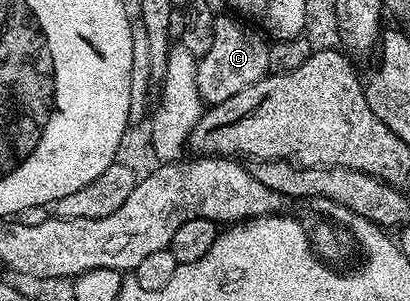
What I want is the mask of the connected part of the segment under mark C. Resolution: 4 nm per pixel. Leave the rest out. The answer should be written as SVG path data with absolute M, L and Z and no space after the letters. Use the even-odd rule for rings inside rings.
M216 16L213 45L206 55L198 60L197 65L196 85L202 100L210 106L231 99L245 87L266 76L269 71L270 44L264 34L250 24L234 16L228 16Z

